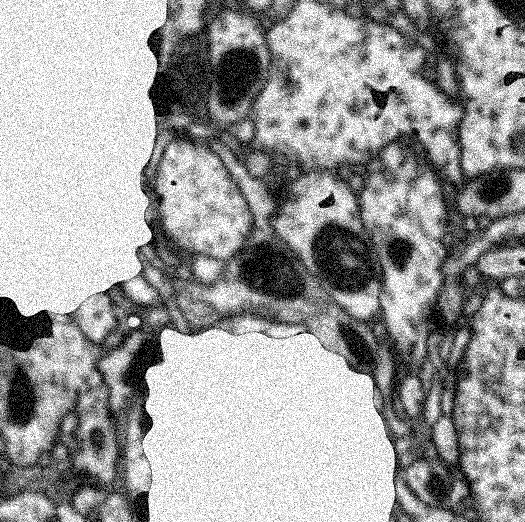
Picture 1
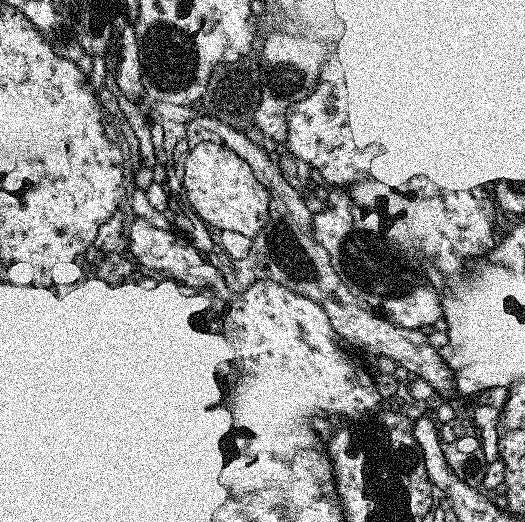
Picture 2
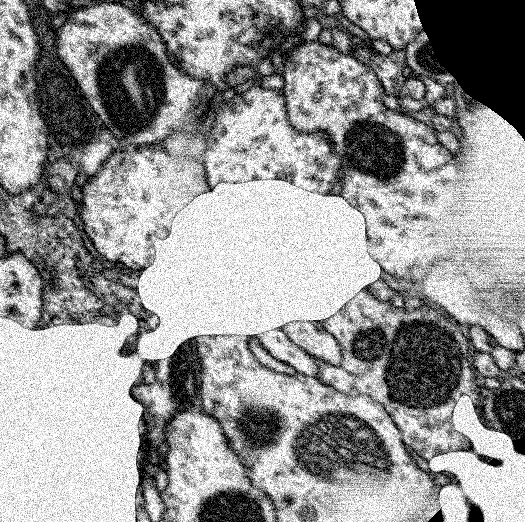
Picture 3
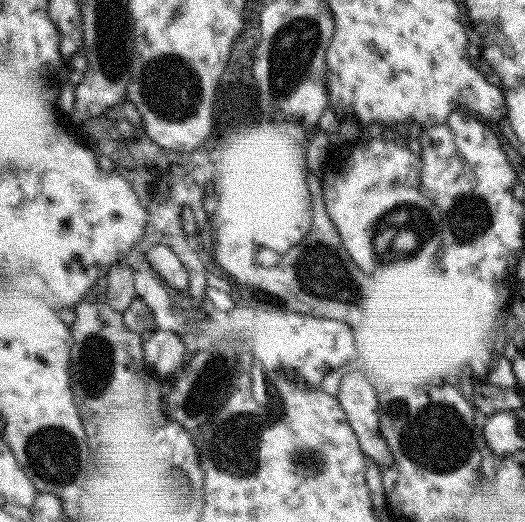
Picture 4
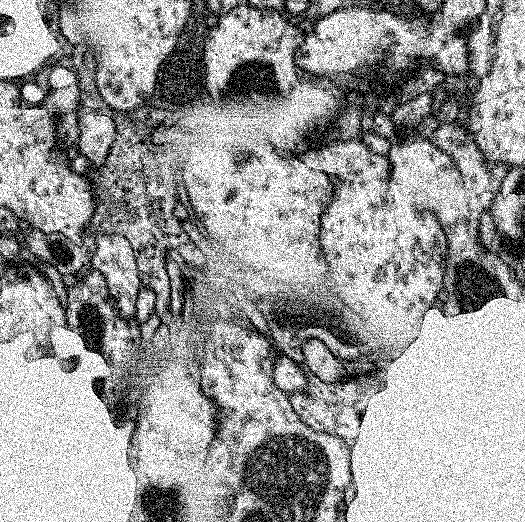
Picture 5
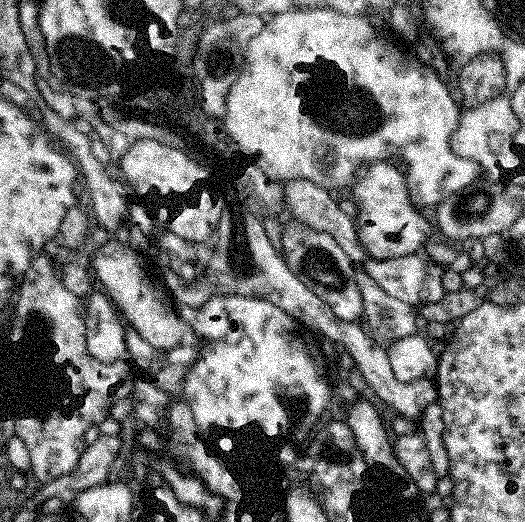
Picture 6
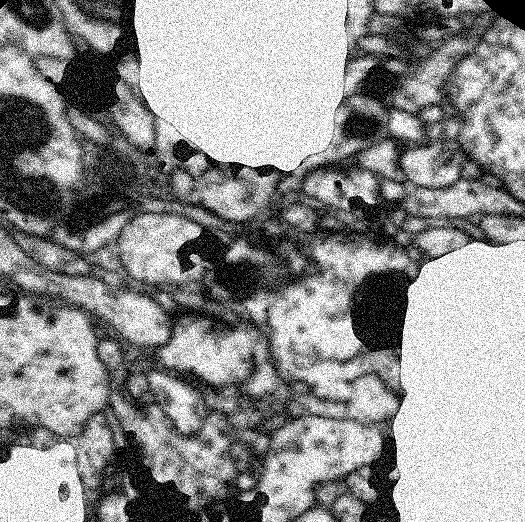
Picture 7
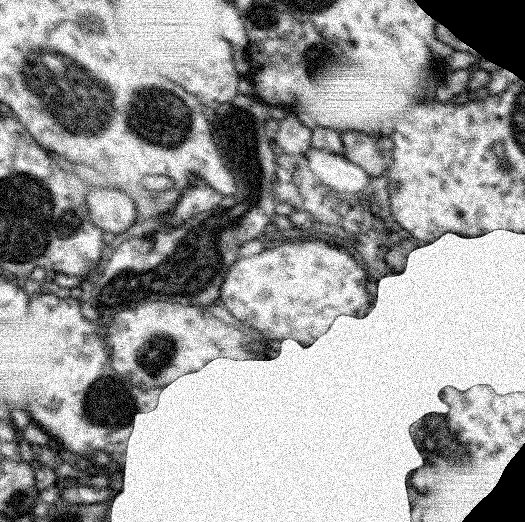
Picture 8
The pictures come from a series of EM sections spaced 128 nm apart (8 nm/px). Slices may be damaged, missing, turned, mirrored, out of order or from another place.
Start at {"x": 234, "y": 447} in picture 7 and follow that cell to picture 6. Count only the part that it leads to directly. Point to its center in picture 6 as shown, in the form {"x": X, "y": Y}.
{"x": 121, "y": 410}

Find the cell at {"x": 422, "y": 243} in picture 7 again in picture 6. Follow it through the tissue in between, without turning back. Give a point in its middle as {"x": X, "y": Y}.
{"x": 371, "y": 437}

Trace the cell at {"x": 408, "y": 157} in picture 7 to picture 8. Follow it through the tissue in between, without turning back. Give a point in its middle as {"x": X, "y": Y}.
{"x": 10, "y": 305}

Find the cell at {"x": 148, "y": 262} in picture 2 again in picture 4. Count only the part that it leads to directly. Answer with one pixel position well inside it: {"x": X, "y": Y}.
{"x": 165, "y": 262}

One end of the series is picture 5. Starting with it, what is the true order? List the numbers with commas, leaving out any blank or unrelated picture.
5, 3, 8, 4, 1, 2, 6, 7

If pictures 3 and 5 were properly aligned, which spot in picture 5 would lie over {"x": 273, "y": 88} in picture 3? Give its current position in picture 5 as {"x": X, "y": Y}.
{"x": 377, "y": 157}

